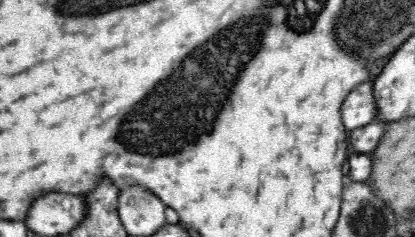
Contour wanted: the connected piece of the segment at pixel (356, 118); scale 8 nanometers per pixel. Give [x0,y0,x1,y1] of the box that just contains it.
[342,81,376,133]

